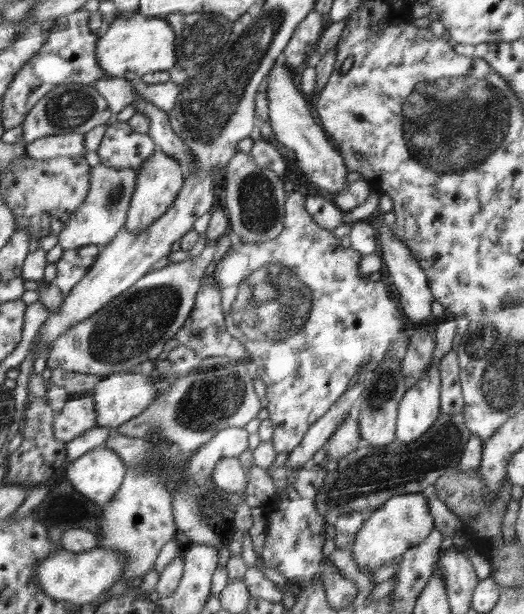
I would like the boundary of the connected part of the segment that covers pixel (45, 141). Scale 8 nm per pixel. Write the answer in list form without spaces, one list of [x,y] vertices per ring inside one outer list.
[[[53,135],[26,144],[26,153],[33,159],[51,159],[59,155],[73,157],[84,155],[84,135]]]

